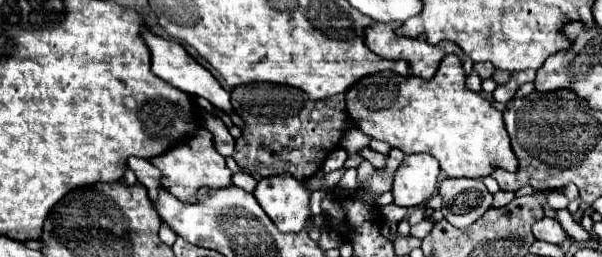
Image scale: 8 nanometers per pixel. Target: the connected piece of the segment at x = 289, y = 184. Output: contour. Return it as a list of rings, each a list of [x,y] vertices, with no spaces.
[[[291,173],[263,177],[253,195],[283,233],[305,229],[309,219],[309,191]]]

